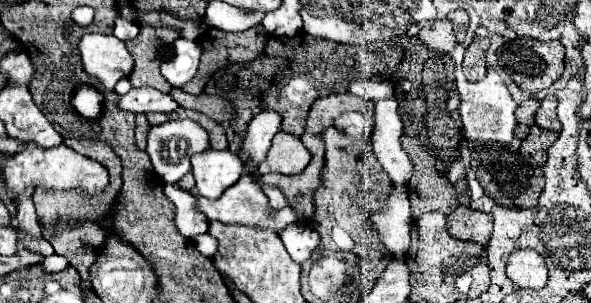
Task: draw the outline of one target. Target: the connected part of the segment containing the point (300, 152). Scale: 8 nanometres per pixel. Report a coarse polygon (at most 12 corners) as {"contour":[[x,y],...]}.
{"contour":[[279,131],[259,173],[295,175],[311,155],[301,139]]}

